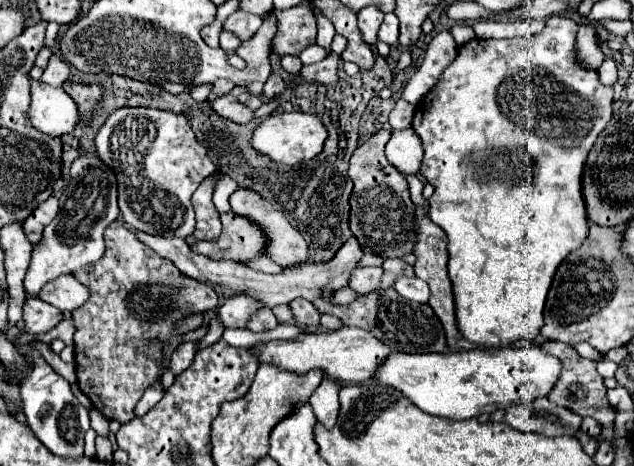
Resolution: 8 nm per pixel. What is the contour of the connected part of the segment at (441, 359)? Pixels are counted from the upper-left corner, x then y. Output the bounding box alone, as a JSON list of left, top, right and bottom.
[374,345,562,421]

